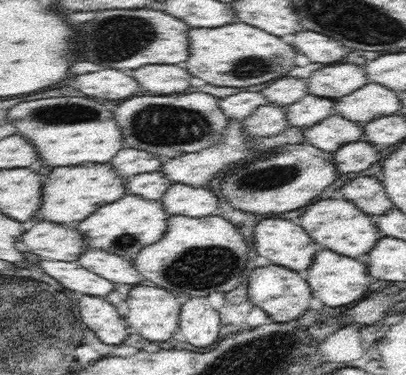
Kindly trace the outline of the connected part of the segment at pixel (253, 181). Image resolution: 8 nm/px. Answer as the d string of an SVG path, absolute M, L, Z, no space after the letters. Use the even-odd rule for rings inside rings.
M285 144L269 149L261 156L229 168L221 176L221 194L231 205L245 212L265 214L265 217L309 206L338 177L333 153L311 144Z

